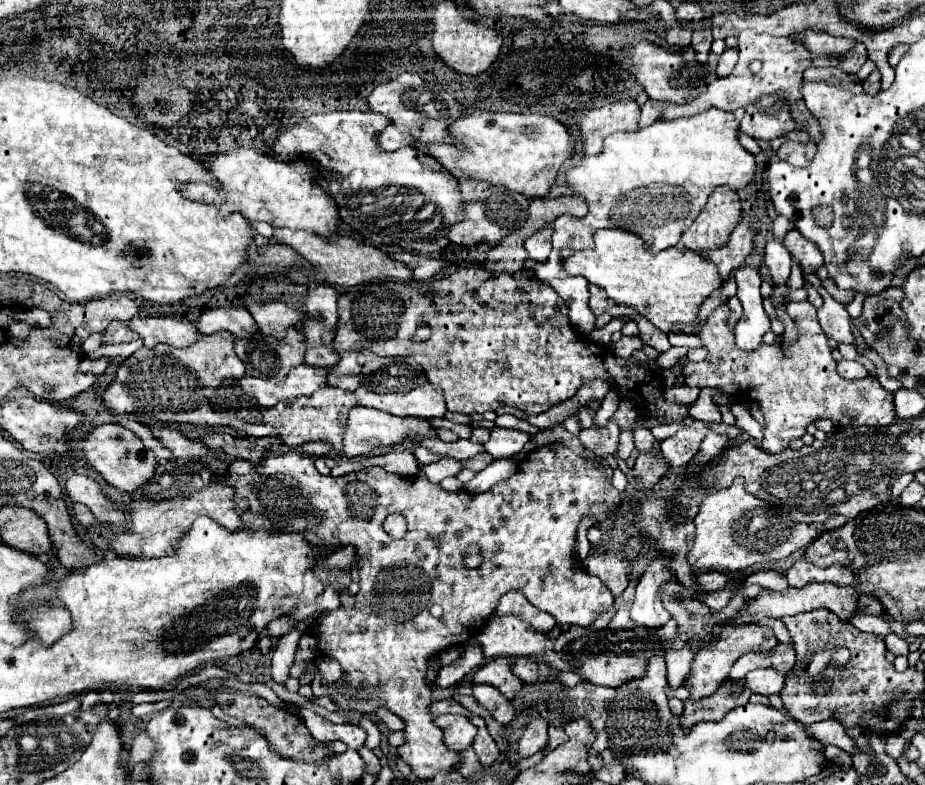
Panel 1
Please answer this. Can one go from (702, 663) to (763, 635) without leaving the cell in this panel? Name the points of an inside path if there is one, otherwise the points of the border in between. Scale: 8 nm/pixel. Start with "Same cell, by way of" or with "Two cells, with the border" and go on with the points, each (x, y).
Same cell, by way of (740, 646)

